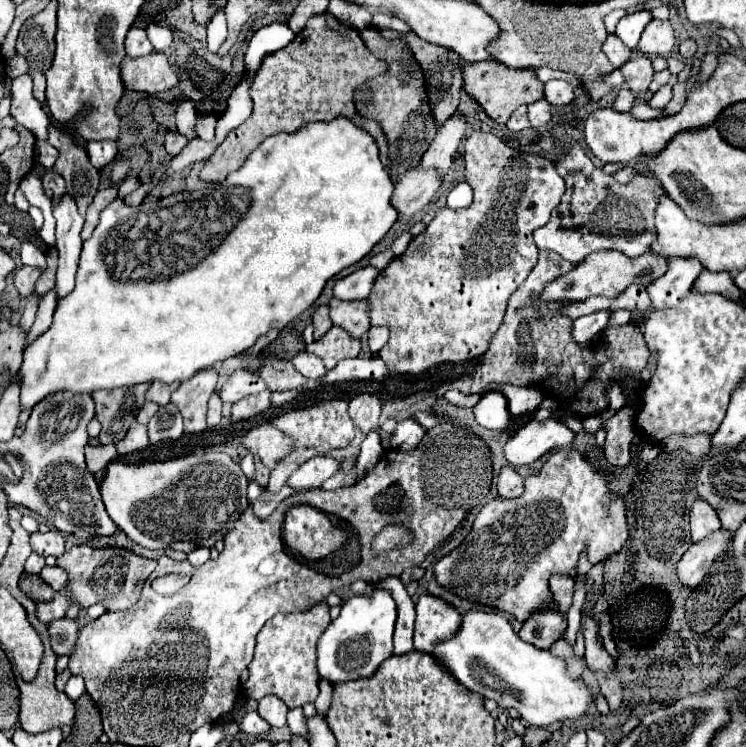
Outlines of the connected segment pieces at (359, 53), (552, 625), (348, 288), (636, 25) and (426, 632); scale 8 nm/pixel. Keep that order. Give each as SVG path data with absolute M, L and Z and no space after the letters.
M325 11L321 15L313 15L301 35L283 47L267 55L255 73L249 95L253 99L253 113L247 121L243 121L237 129L233 129L225 141L215 149L215 153L205 161L201 169L201 179L207 183L221 183L231 171L243 165L247 155L259 147L267 137L277 135L281 131L293 133L307 121L327 121L335 115L347 115L355 125L363 127L371 135L381 149L381 159L389 161L389 139L383 133L377 121L365 119L359 115L353 93L367 79L383 75L387 71L387 61L377 59L363 43L357 29L339 21L333 13Z
M557 605L551 611L543 611L527 619L519 631L519 637L537 649L549 649L565 631L567 619L559 613Z
M363 267L343 279L339 279L333 287L333 295L343 301L355 301L355 299L365 299L373 287L373 281L377 277L375 267Z
M643 9L643 11L637 11L637 13L631 13L631 15L625 15L619 23L617 23L617 31L615 35L629 47L629 49L635 49L637 43L639 43L639 37L645 29L645 25L653 19L651 11L649 9Z
M421 593L417 599L417 619L415 619L415 649L431 653L431 643L435 639L447 639L459 627L459 609L441 597L431 593Z

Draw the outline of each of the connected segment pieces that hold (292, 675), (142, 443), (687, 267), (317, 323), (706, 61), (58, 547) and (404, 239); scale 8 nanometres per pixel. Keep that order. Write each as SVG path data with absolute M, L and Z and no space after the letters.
M319 603L307 613L275 615L269 619L257 635L255 657L249 665L249 679L243 685L243 693L251 699L265 695L277 695L289 709L313 703L319 693L319 673L315 671L315 643L317 637L331 623L329 605Z
M131 423L127 435L117 443L117 451L119 455L127 455L133 451L141 451L149 445L149 437L147 437L147 427L141 423Z
M669 259L667 273L647 285L647 293L653 301L653 307L677 307L683 295L691 291L693 281L699 277L701 271L703 267L697 259Z
M321 305L321 307L317 307L317 311L313 313L313 327L315 327L315 339L319 339L319 337L323 337L331 327L333 327L333 323L331 323L331 319L329 319L329 315L327 315L327 311L329 311L329 307L327 305Z
M707 53L707 57L704 57L699 81L708 79L711 76L711 73L715 70L715 55L717 55L717 53Z
M49 531L47 533L33 533L30 536L30 545L35 553L47 557L59 557L65 553L65 539L59 531Z
M405 231L403 235L399 235L395 241L393 241L393 245L391 245L391 249L393 249L393 253L399 257L399 255L403 255L405 253L405 249L409 247L409 241L411 241L411 235Z

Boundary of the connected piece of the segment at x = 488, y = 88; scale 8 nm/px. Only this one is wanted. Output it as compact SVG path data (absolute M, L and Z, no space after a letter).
M495 59L463 65L463 87L497 123L507 123L519 105L531 105L543 97L543 83L537 79L533 69L513 69Z

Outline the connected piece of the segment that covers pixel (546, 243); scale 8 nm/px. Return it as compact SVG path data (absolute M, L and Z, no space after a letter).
M571 147L557 159L557 171L563 175L567 191L561 203L551 211L551 219L537 229L535 245L539 249L555 251L569 263L581 263L587 255L597 251L623 251L627 257L639 257L649 251L653 235L653 211L663 187L647 173L637 173L629 183L617 183L605 175L585 155L581 147Z

